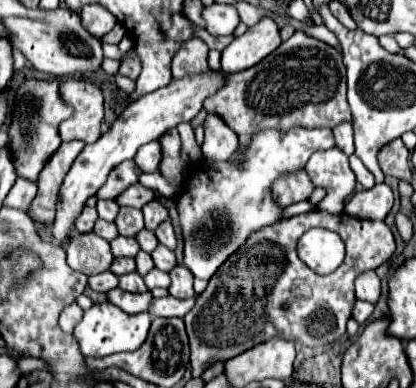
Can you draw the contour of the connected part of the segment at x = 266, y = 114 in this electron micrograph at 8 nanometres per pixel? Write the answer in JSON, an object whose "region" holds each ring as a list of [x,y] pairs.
{"region":[[[301,30],[261,60],[261,64],[227,78],[217,94],[207,96],[203,108],[209,114],[217,114],[239,136],[239,150],[233,154],[233,162],[239,160],[241,150],[259,130],[287,132],[289,128],[335,128],[353,118],[347,102],[341,50]]]}

